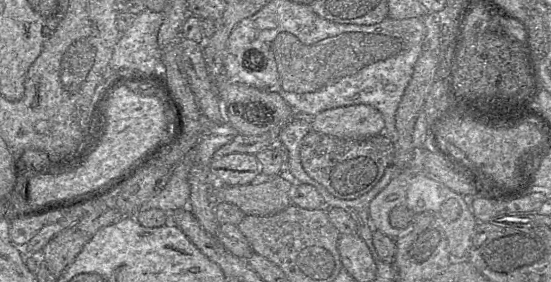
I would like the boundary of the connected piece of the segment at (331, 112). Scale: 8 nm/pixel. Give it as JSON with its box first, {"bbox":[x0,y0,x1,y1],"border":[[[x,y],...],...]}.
{"bbox":[310,104,384,139],"border":[[[367,104],[325,110],[310,118],[311,130],[341,139],[363,139],[384,133],[382,114]]]}

